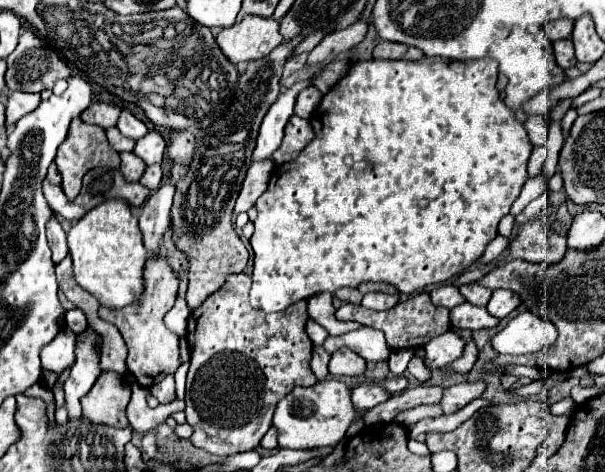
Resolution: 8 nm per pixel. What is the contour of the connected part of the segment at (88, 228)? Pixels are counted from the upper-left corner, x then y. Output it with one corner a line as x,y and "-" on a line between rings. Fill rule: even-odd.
107,200
89,210
67,232
67,244
73,258
77,284
93,294
101,306
119,310
133,304
143,294
141,274
147,252
141,240
137,218
123,200

